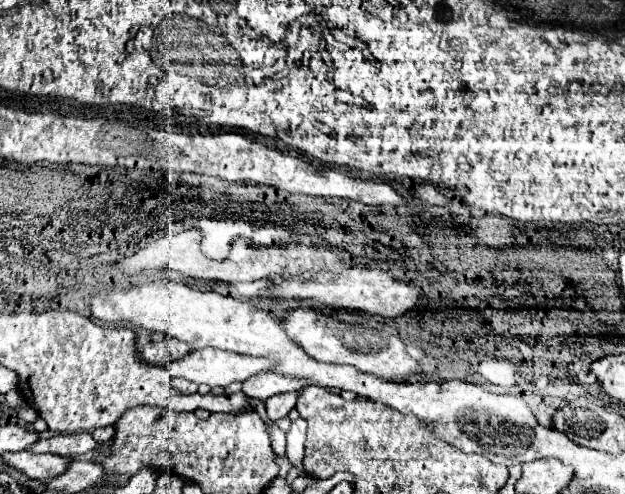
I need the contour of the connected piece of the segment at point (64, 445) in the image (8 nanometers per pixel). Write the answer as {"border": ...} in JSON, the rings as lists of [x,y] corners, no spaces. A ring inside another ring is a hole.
{"border":[[[82,432],[82,434],[56,434],[50,438],[42,438],[32,446],[32,452],[36,452],[36,454],[50,452],[56,456],[78,460],[80,456],[84,456],[86,452],[90,452],[94,448],[100,448],[100,445],[96,444],[92,434]]]}

